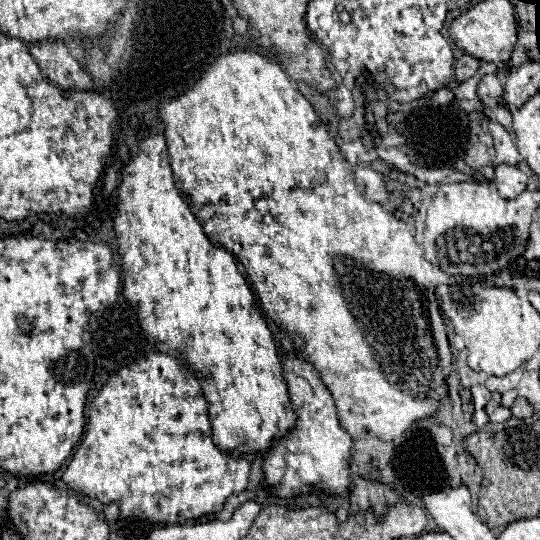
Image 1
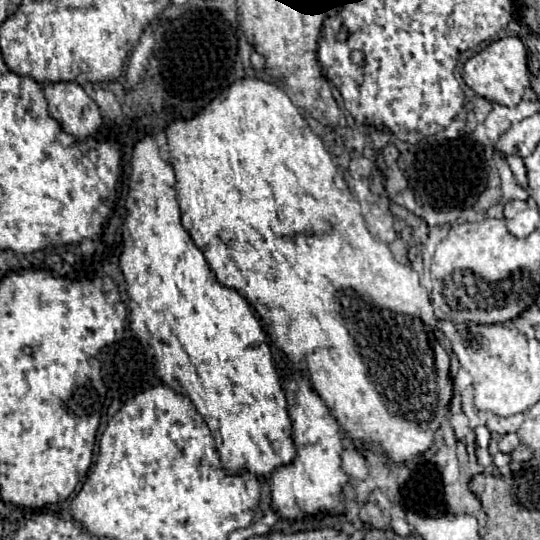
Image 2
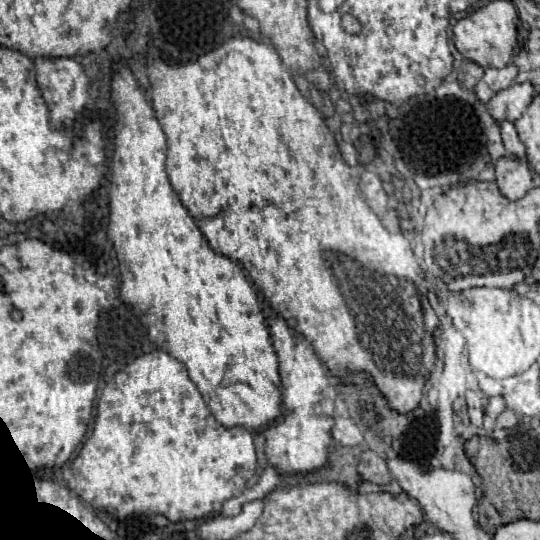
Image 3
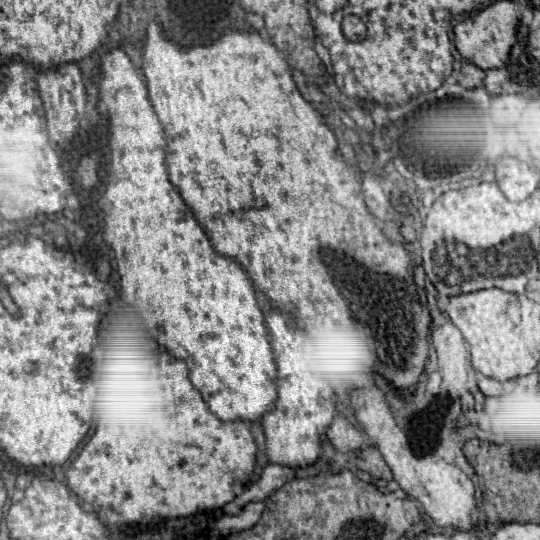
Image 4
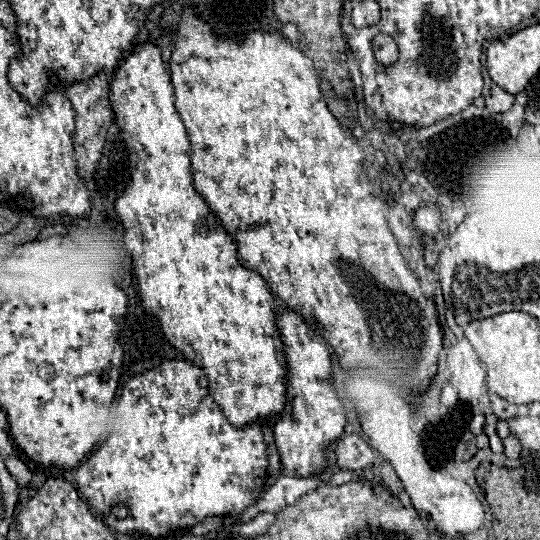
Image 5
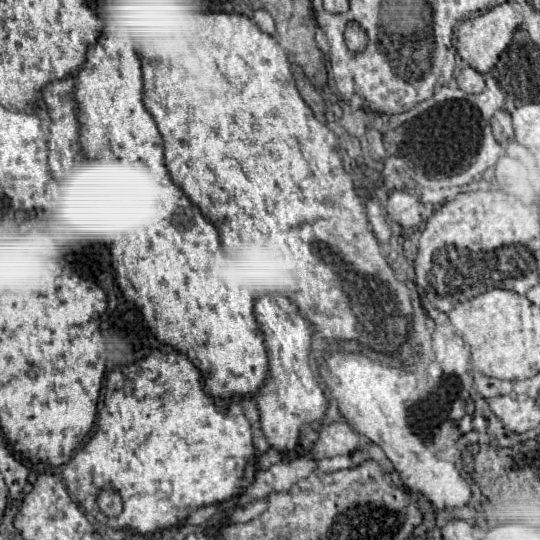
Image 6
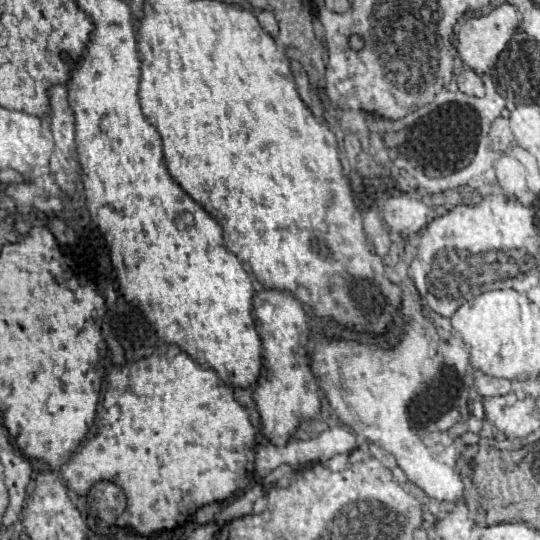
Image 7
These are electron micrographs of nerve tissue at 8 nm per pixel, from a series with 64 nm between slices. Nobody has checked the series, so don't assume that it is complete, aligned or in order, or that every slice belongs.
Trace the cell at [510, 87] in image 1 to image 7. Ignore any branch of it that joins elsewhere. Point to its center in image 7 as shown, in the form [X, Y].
[501, 137]

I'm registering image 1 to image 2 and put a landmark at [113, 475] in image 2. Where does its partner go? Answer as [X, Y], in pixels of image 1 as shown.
[108, 441]

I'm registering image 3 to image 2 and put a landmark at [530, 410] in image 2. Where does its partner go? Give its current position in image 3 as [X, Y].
[524, 371]

